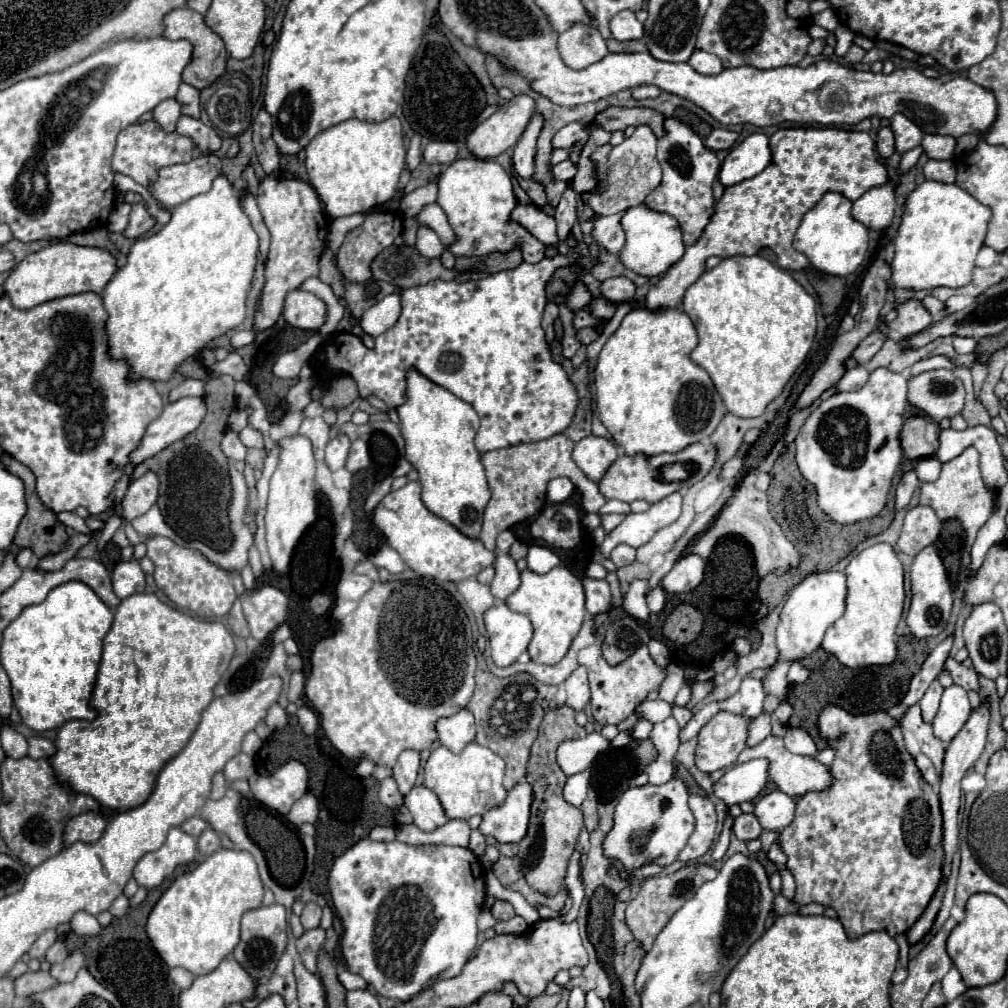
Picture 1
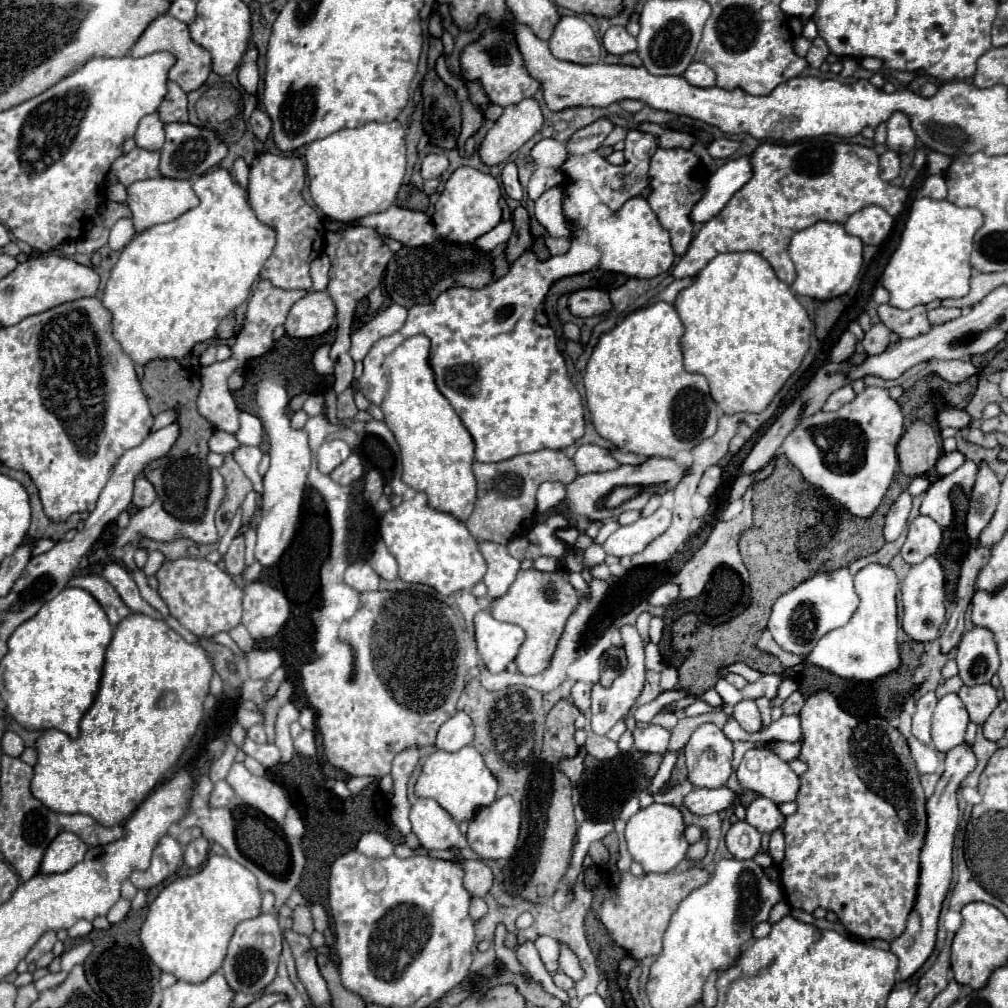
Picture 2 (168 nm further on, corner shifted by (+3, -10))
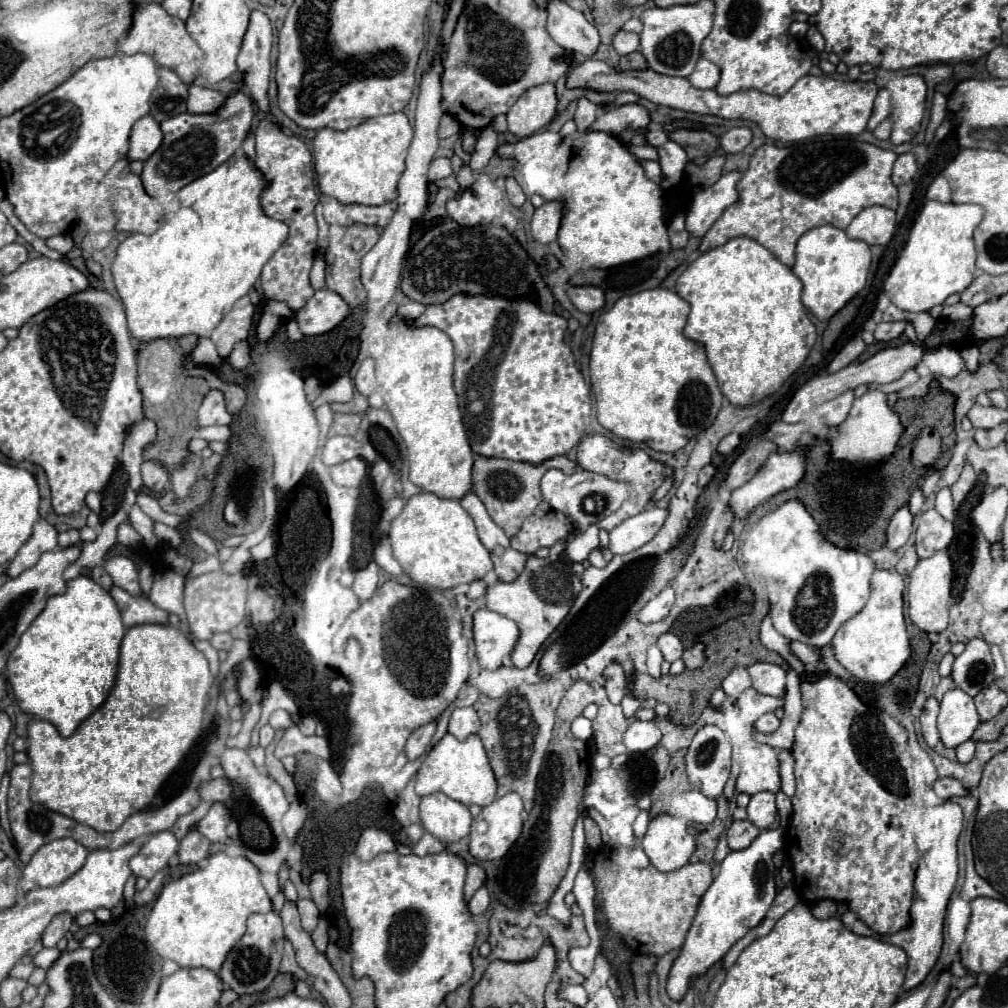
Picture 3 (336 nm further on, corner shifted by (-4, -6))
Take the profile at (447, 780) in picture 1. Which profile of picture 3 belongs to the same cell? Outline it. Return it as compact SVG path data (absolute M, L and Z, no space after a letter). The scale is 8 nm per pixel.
M477 730L477 734L471 734L463 742L447 732L437 744L431 746L421 768L417 770L415 792L419 796L427 796L433 792L445 792L449 798L453 798L465 806L491 804L497 794L497 782L495 782L493 770L489 766L489 760L487 760L487 754L485 754L481 741L483 743L483 740L479 740L479 730Z

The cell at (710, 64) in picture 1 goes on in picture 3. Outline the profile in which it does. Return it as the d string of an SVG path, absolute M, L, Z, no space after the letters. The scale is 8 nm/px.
M701 58L701 60L697 62L693 74L689 76L689 82L691 82L695 88L703 88L703 90L705 90L705 88L715 88L717 82L719 82L719 76L721 76L719 68L717 68L713 62Z

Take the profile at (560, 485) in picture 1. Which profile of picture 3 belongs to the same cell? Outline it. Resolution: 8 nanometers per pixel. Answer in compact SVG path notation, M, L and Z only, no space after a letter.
M551 468L551 470L547 470L547 472L543 474L543 478L541 478L541 490L543 490L545 500L551 496L553 488L563 482L563 478L565 478L565 474L563 474L561 470L555 470L555 468Z

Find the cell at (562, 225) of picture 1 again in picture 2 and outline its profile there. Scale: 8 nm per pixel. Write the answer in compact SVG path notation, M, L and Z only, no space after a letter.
M600 118L594 124L580 128L578 132L574 132L570 136L570 140L566 144L568 154L570 156L584 156L586 152L598 150L610 130L612 130L612 122L606 118Z

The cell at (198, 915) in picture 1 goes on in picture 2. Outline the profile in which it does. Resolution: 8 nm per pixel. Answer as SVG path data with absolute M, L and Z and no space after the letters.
M212 854L198 874L170 882L158 894L158 898L150 904L148 916L140 930L142 946L144 946L146 954L150 956L150 960L162 972L170 972L178 980L184 980L184 982L204 982L204 978L208 978L222 966L224 954L228 950L228 942L234 934L234 928L242 920L256 918L260 914L260 896L262 894L260 894L256 876L248 868L240 866L236 860L232 860L228 856Z

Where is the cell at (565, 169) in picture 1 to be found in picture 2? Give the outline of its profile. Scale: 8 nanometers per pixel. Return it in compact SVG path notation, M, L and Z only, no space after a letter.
M554 186L546 190L536 200L536 218L540 224L546 226L550 236L570 236L570 230L564 224L564 212L562 212L562 188Z

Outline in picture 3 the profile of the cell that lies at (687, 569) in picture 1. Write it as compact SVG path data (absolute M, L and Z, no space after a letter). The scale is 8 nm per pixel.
M665 588L659 596L655 596L651 602L647 602L647 604L641 608L641 612L637 614L639 622L643 622L643 624L651 624L651 622L659 622L659 620L663 620L663 618L669 614L673 602L675 602L675 594L673 594L673 590L671 590L671 588Z

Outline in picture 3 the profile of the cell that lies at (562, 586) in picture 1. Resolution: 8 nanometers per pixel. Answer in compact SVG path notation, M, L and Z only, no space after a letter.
M537 556L527 558L523 572L513 582L497 580L493 586L487 588L487 594L485 594L487 610L493 610L497 614L511 618L513 622L517 622L519 632L521 632L519 642L515 644L515 650L511 652L513 666L525 668L531 664L539 646L567 616L567 612L579 592L581 592L581 580L571 570L569 562L537 558Z

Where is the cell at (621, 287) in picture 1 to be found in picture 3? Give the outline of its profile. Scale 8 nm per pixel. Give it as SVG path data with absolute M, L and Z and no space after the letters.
M567 286L567 296L577 306L577 310L587 314L605 306L605 294L597 286Z

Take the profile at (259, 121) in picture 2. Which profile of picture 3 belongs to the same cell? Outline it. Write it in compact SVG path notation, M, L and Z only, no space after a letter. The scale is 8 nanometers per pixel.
M251 12L249 28L245 32L241 52L237 56L239 74L243 76L243 84L251 98L255 100L257 108L267 112L267 86L271 72L271 46L273 46L273 30L271 20L259 12Z

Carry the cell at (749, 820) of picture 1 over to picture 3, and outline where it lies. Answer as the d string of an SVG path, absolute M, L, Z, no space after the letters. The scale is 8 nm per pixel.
M733 820L731 828L727 830L727 842L731 850L747 848L753 838L759 834L759 828L753 826L749 820Z

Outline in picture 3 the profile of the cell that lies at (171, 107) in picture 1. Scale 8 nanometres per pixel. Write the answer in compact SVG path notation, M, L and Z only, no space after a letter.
M147 114L141 120L135 122L135 126L131 128L129 134L129 152L127 152L127 160L147 160L161 144L163 140L163 132L159 128L159 124Z

